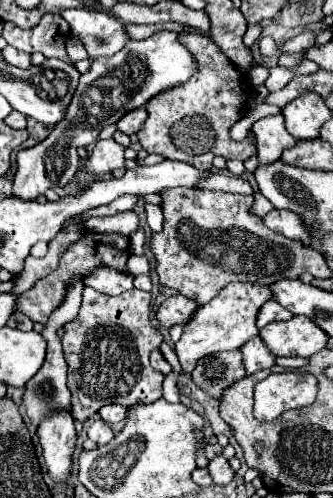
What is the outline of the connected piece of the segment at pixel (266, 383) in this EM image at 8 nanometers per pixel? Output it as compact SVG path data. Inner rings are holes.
M309 372L271 374L254 390L254 415L261 422L271 422L291 408L303 408L315 402L317 380Z

